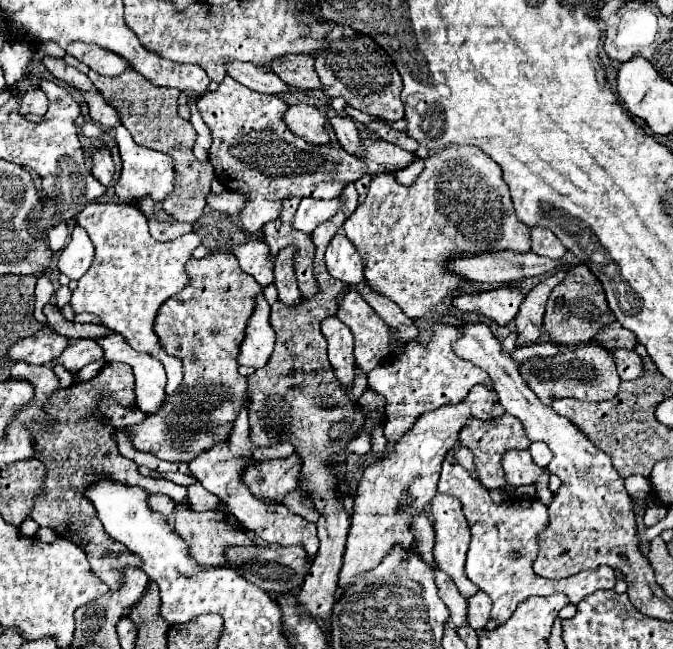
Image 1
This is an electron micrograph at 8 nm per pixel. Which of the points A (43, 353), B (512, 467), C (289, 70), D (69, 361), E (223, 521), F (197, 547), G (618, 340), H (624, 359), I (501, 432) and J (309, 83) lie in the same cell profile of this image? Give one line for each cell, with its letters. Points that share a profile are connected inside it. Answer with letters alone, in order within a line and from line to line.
A
B
C J
D
E F
G
H
I

